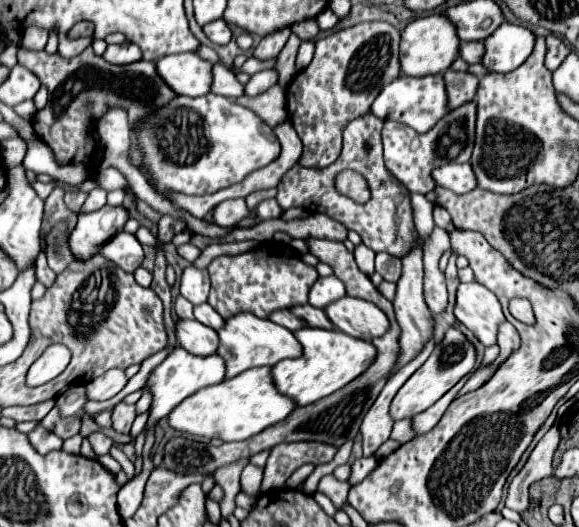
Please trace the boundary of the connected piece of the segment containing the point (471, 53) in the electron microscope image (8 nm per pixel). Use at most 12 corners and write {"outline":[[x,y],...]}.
{"outline":[[460,42],[458,56],[478,64],[484,54],[482,42]]}

